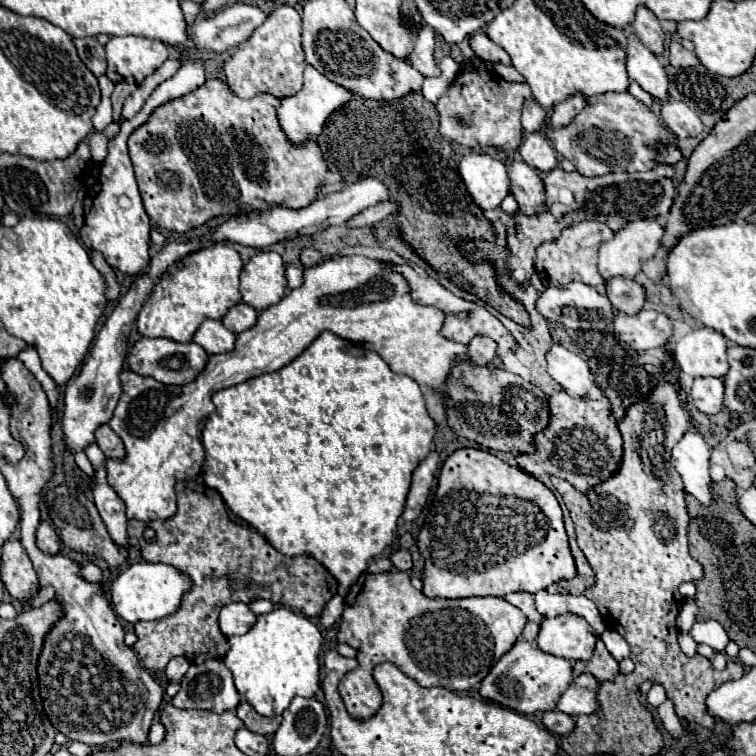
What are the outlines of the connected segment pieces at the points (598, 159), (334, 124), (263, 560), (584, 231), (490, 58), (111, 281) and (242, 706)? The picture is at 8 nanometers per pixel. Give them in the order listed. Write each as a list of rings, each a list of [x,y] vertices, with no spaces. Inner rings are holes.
[[[627,91],[625,93],[615,93],[615,95],[601,95],[595,99],[589,99],[589,103],[573,121],[571,125],[551,131],[547,127],[547,113],[545,109],[535,101],[535,99],[525,99],[523,103],[523,129],[525,131],[545,131],[547,137],[553,141],[555,149],[567,157],[581,175],[585,177],[597,177],[613,171],[649,171],[655,167],[655,153],[647,149],[645,145],[663,137],[669,139],[671,143],[675,141],[673,135],[661,127],[657,115],[643,107],[635,97],[631,97]]]
[[[411,93],[411,95],[405,95],[405,97],[401,97],[401,99],[393,99],[393,101],[385,101],[385,99],[379,99],[379,101],[375,101],[375,99],[351,99],[349,103],[341,105],[339,109],[335,109],[335,111],[327,117],[325,127],[323,127],[321,135],[317,137],[317,143],[319,143],[319,147],[321,147],[321,151],[323,151],[323,155],[325,155],[325,161],[327,161],[329,169],[331,169],[331,171],[337,171],[337,173],[328,172],[325,179],[321,182],[320,190],[323,194],[327,195],[328,193],[340,191],[344,186],[343,179],[345,179],[347,183],[353,183],[353,181],[359,181],[359,179],[365,179],[365,177],[377,177],[377,179],[381,179],[381,181],[389,187],[389,197],[401,203],[401,211],[397,213],[397,221],[399,221],[399,225],[401,225],[403,239],[409,241],[411,247],[413,247],[413,249],[415,249],[415,251],[425,260],[421,259],[421,257],[401,239],[401,233],[399,233],[399,229],[395,227],[395,223],[379,223],[379,225],[377,225],[377,229],[379,229],[379,243],[375,241],[375,235],[373,235],[373,227],[375,227],[375,225],[371,225],[371,227],[349,227],[347,223],[343,223],[341,229],[343,229],[343,231],[349,229],[347,239],[353,243],[353,247],[351,247],[351,245],[349,245],[349,247],[343,247],[343,251],[341,251],[339,255],[363,255],[363,257],[371,257],[371,259],[381,259],[381,257],[383,257],[383,259],[389,259],[389,261],[393,261],[394,263],[409,263],[417,273],[422,275],[422,271],[425,271],[427,275],[436,278],[444,287],[447,287],[447,289],[455,293],[458,297],[463,297],[463,299],[469,301],[477,300],[478,303],[485,306],[488,311],[491,311],[493,315],[497,315],[497,317],[503,321],[503,325],[515,335],[515,339],[517,339],[517,343],[519,343],[519,351],[508,351],[506,358],[501,360],[502,363],[506,364],[503,368],[509,372],[518,373],[522,378],[525,378],[527,381],[530,380],[530,382],[532,381],[531,378],[529,378],[531,377],[531,369],[533,375],[535,375],[535,379],[537,379],[545,389],[555,391],[555,389],[557,389],[557,383],[549,377],[549,373],[547,373],[547,361],[545,361],[545,355],[547,355],[547,351],[549,351],[549,347],[551,347],[551,331],[549,331],[547,319],[545,319],[545,317],[537,311],[537,307],[535,307],[539,295],[537,295],[537,291],[535,291],[533,285],[517,283],[517,281],[513,281],[513,279],[511,279],[511,283],[509,283],[509,291],[511,291],[513,297],[507,295],[507,293],[501,289],[497,272],[499,274],[505,274],[507,271],[507,228],[504,227],[505,225],[500,221],[493,222],[492,225],[496,234],[493,235],[493,227],[491,227],[491,221],[485,217],[485,211],[483,211],[479,205],[475,205],[473,199],[471,199],[471,195],[467,193],[467,189],[465,189],[465,185],[463,185],[463,181],[461,181],[461,177],[459,177],[459,171],[457,171],[455,151],[453,151],[449,139],[445,139],[445,137],[439,133],[439,111],[437,111],[437,107],[435,107],[431,101],[427,101],[421,93]],[[475,239],[487,239],[487,241],[493,241],[493,239],[495,239],[495,241],[493,243],[488,243],[487,241],[481,240],[478,241],[478,243],[474,243],[472,247],[475,247],[476,253],[472,256],[472,259],[475,260],[469,261],[469,259],[461,253],[459,245],[461,245],[461,243],[467,243],[467,241],[475,241]]]
[[[183,481],[177,491],[177,513],[167,521],[129,521],[129,535],[139,539],[145,561],[171,563],[187,571],[193,579],[193,589],[183,599],[183,607],[175,615],[157,621],[135,623],[139,641],[135,651],[149,671],[161,671],[169,659],[183,655],[189,661],[201,663],[205,659],[221,659],[227,653],[227,639],[219,629],[217,617],[223,605],[233,601],[269,599],[277,605],[293,607],[307,617],[323,613],[325,603],[337,591],[337,579],[313,557],[285,557],[275,551],[267,539],[251,527],[233,521],[227,515],[221,495],[205,485]],[[145,527],[153,529],[157,541],[149,543],[143,537]],[[219,557],[227,559],[219,559]]]
[[[585,219],[579,223],[573,223],[569,227],[565,227],[559,235],[559,239],[551,241],[551,243],[541,243],[537,247],[537,259],[535,259],[535,269],[541,277],[541,281],[547,285],[567,285],[571,281],[581,281],[587,283],[591,287],[597,287],[603,291],[605,281],[597,271],[597,253],[601,243],[609,241],[613,237],[613,231],[595,219]]]
[[[477,31],[471,39],[471,49],[475,51],[475,55],[487,63],[501,63],[501,65],[511,65],[511,57],[507,55],[507,51],[503,51],[503,47],[495,45],[483,31]]]
[[[91,253],[91,259],[93,259],[93,265],[95,269],[103,275],[105,279],[105,297],[107,301],[115,301],[119,297],[119,283],[117,283],[117,277],[115,277],[115,271],[105,263],[105,259],[99,255],[99,253]]]
[[[245,699],[237,705],[237,717],[245,723],[245,727],[259,735],[273,735],[281,723],[281,717],[263,717],[259,715]]]

